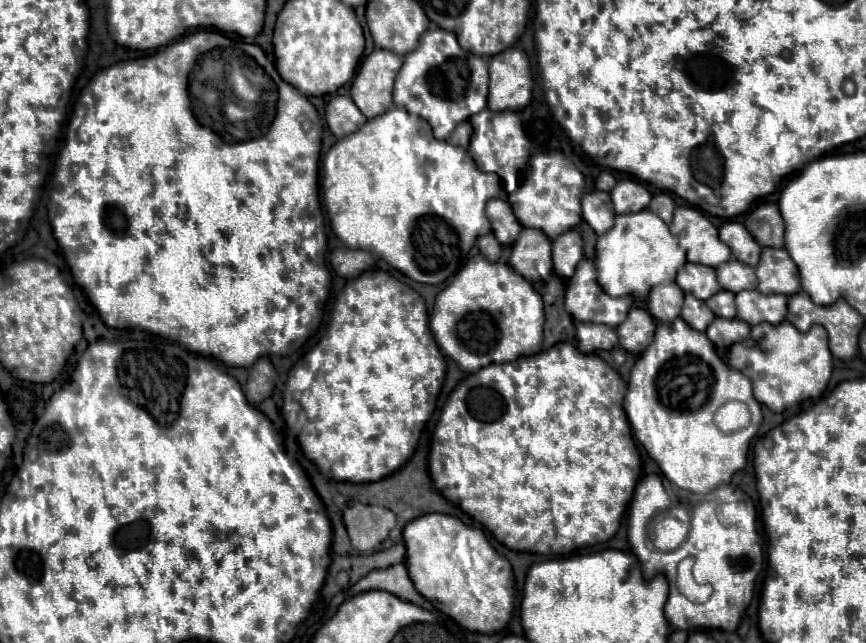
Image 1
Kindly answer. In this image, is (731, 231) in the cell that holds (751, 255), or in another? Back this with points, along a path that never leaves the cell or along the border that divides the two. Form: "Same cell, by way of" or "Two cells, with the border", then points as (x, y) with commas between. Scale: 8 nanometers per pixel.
Same cell, by way of (755, 251), (741, 241)

